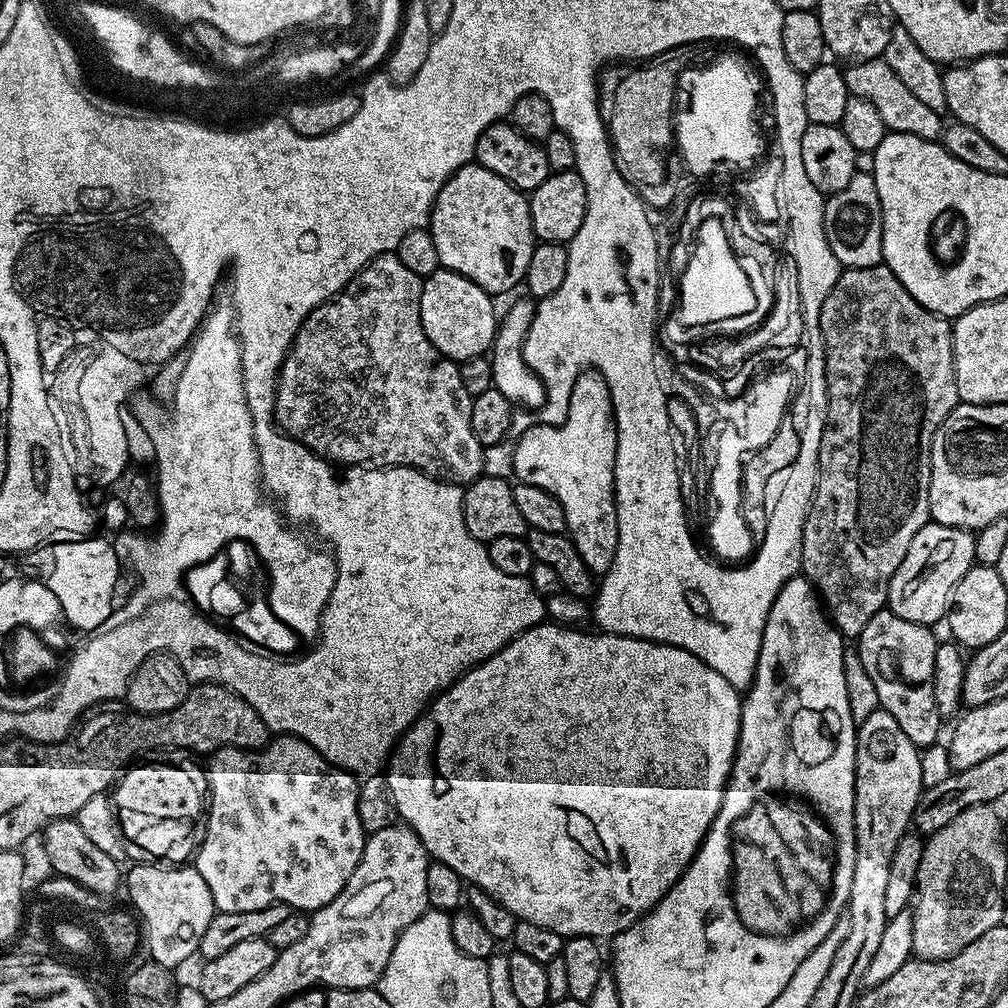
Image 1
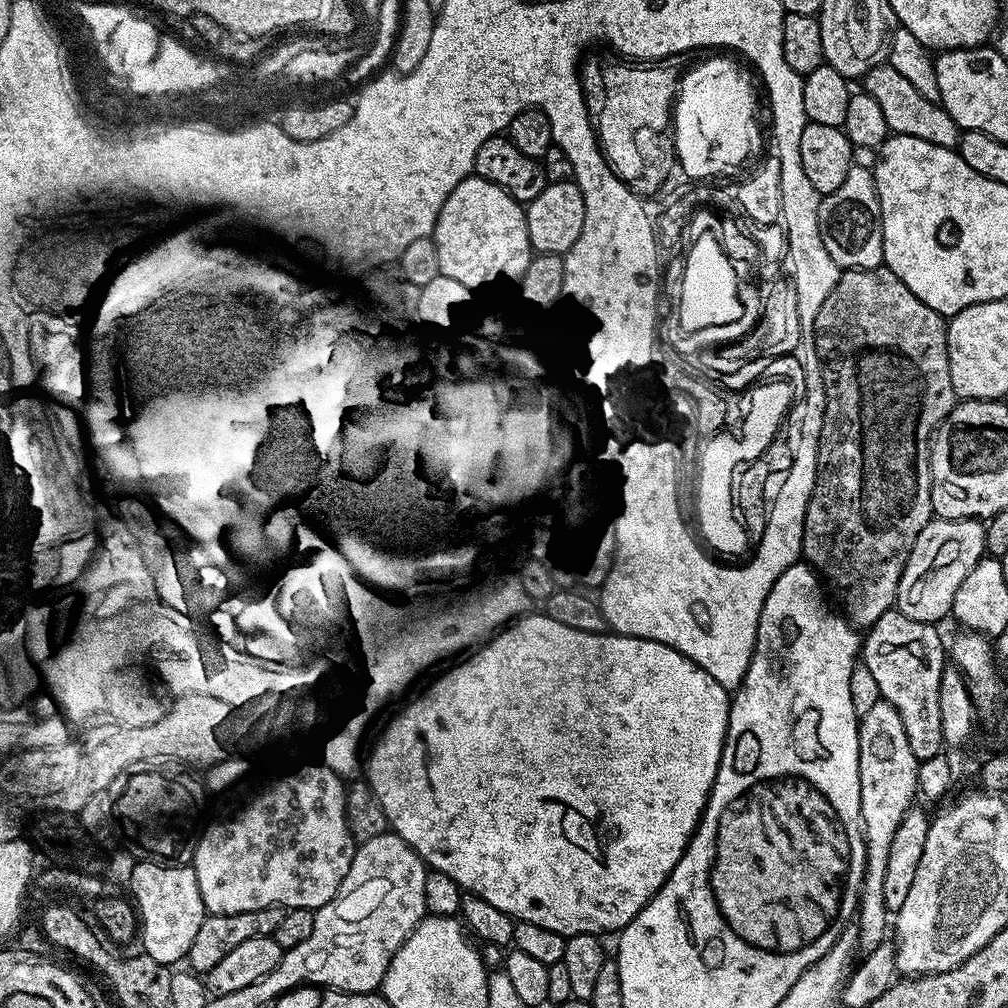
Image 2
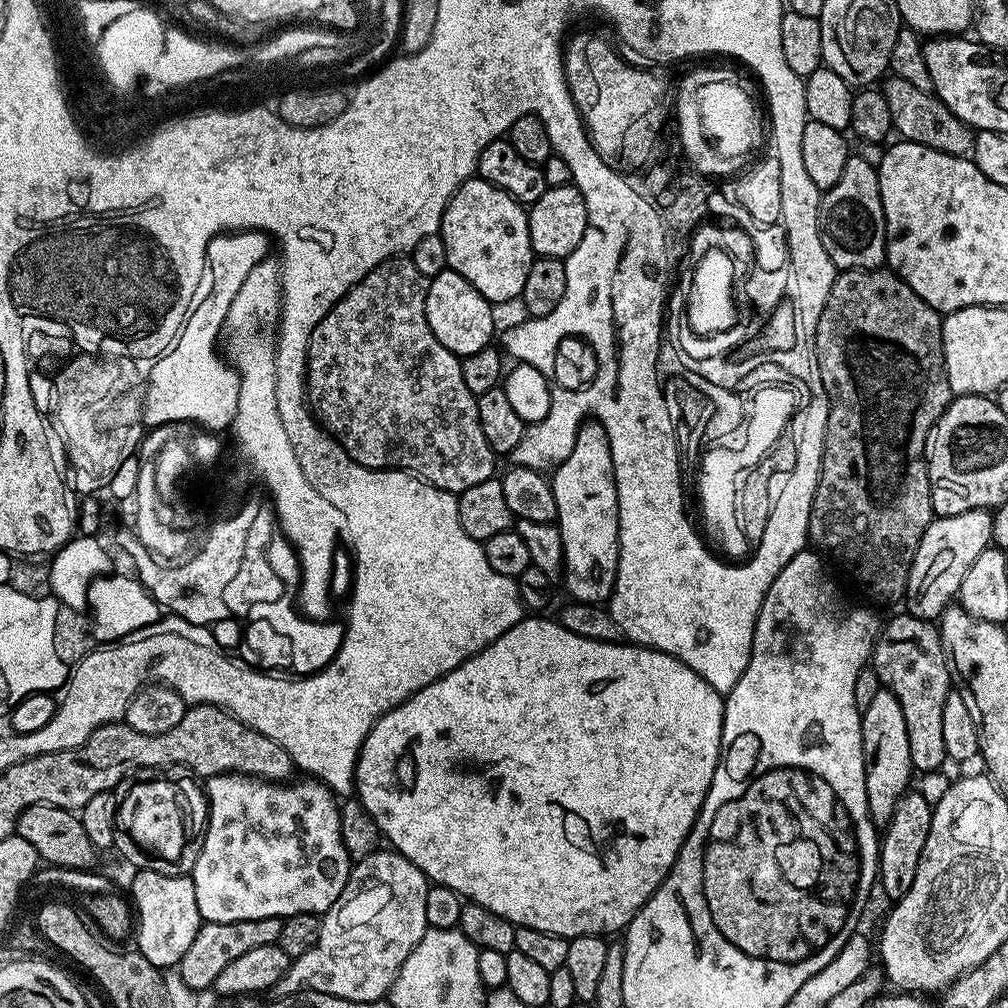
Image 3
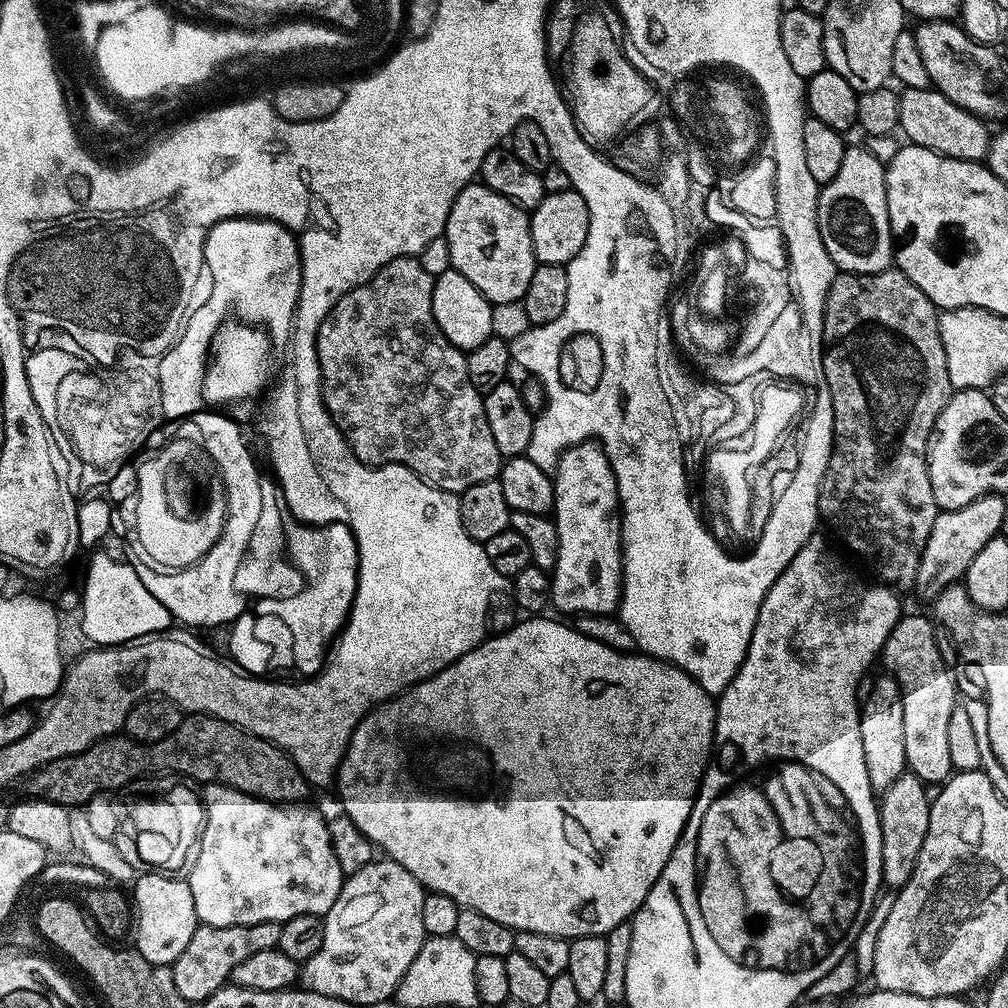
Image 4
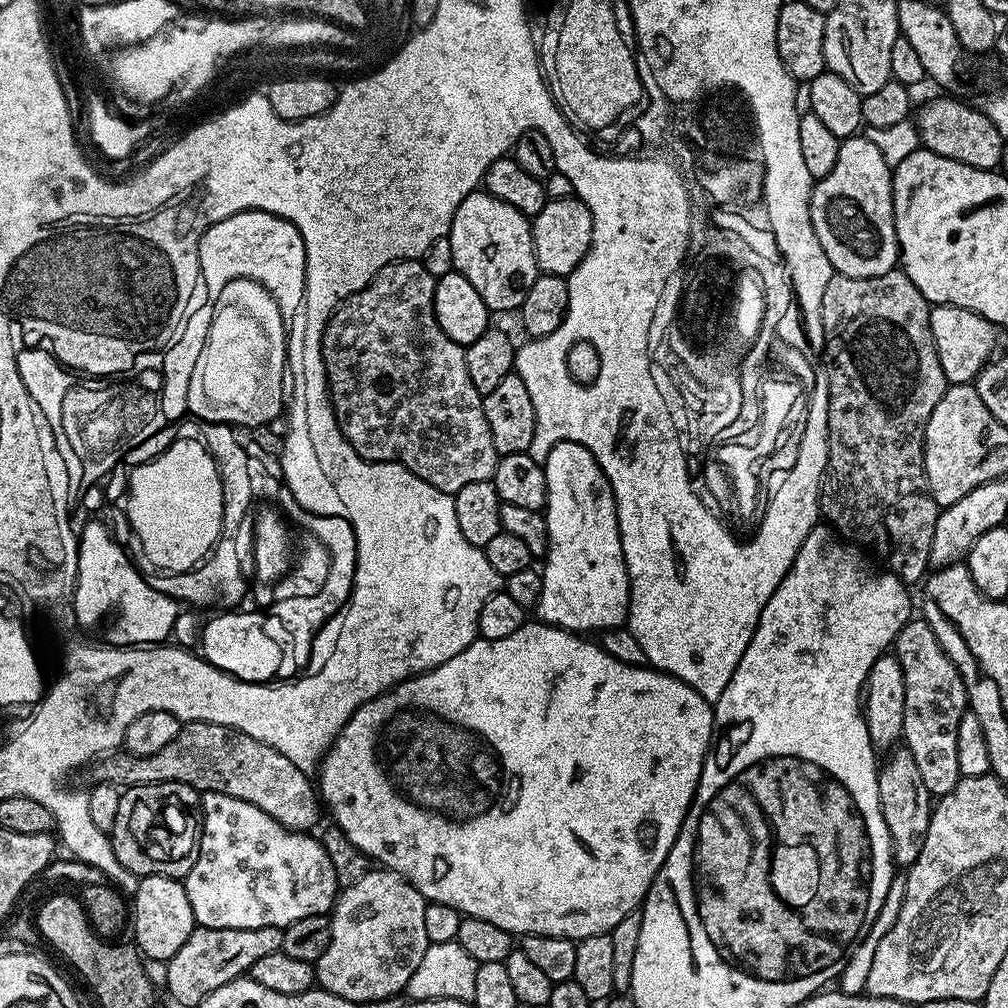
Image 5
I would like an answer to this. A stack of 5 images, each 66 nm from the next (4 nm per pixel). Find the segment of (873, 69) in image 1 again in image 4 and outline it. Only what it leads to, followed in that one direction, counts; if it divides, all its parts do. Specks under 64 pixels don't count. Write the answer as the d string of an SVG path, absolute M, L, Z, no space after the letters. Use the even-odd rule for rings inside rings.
M930 86L904 88L899 97L899 131L909 143L959 160L980 162L987 157L992 132L980 117L950 102L940 91Z

